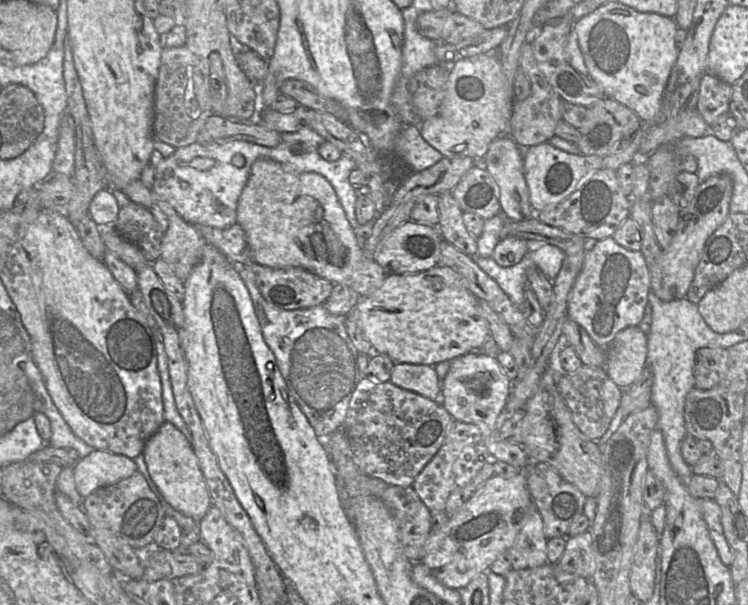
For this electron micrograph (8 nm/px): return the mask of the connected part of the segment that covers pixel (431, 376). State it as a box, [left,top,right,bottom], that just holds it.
[390,363,442,405]

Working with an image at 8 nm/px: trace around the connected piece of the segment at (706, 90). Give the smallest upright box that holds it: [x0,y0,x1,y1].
[695,72,732,125]

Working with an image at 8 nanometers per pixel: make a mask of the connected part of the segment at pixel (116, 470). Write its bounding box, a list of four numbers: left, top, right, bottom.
[73,450,137,498]

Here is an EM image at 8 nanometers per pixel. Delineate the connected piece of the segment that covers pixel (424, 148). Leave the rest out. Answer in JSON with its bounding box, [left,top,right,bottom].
[393,125,444,172]

